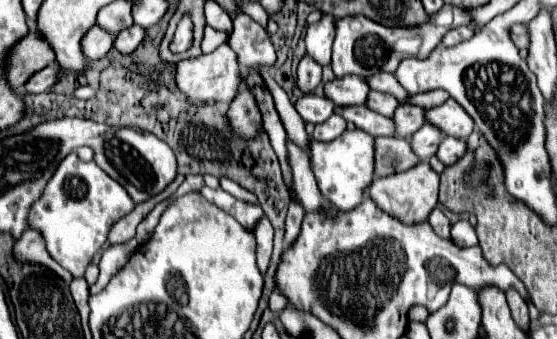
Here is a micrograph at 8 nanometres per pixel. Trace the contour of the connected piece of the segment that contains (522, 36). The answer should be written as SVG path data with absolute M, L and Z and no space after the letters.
M513 24L513 28L509 30L509 36L511 36L511 40L517 44L519 50L525 50L525 48L527 48L529 36L527 36L527 32L525 32L525 28L523 28L521 24Z

